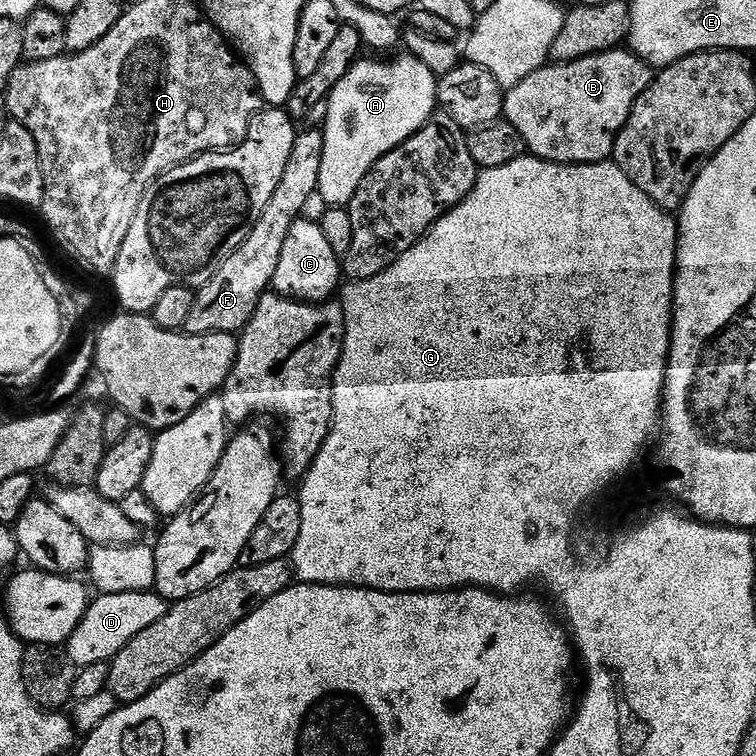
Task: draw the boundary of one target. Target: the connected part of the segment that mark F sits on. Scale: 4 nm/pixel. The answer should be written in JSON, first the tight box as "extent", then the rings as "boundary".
{"extent":[183,127,324,334],"boundary":[[[319,127],[297,131],[294,151],[286,161],[286,171],[282,173],[282,182],[278,182],[262,218],[254,222],[250,234],[214,270],[214,274],[205,284],[195,289],[194,306],[190,309],[190,318],[186,318],[183,331],[189,334],[210,334],[211,332],[230,332],[239,334],[250,322],[258,302],[272,287],[274,270],[278,270],[278,257],[282,255],[282,245],[290,226],[304,215],[306,198],[320,187],[318,174],[322,170],[322,150],[324,134]]]}

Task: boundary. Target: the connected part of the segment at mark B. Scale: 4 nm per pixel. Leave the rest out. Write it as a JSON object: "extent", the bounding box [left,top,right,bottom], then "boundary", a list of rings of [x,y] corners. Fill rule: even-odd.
{"extent":[503,46,654,164],"boundary":[[[624,46],[612,48],[602,54],[578,58],[574,62],[566,62],[565,64],[549,62],[544,67],[534,70],[534,74],[522,78],[522,82],[518,82],[518,86],[505,91],[503,119],[508,120],[510,126],[514,126],[514,130],[518,130],[518,134],[522,134],[525,149],[531,155],[537,156],[539,160],[548,160],[551,164],[602,164],[611,157],[618,134],[622,130],[622,126],[626,126],[626,118],[630,118],[630,110],[634,106],[634,102],[650,86],[653,75],[654,69],[652,65],[647,64],[641,56],[637,56],[635,52]]]}

